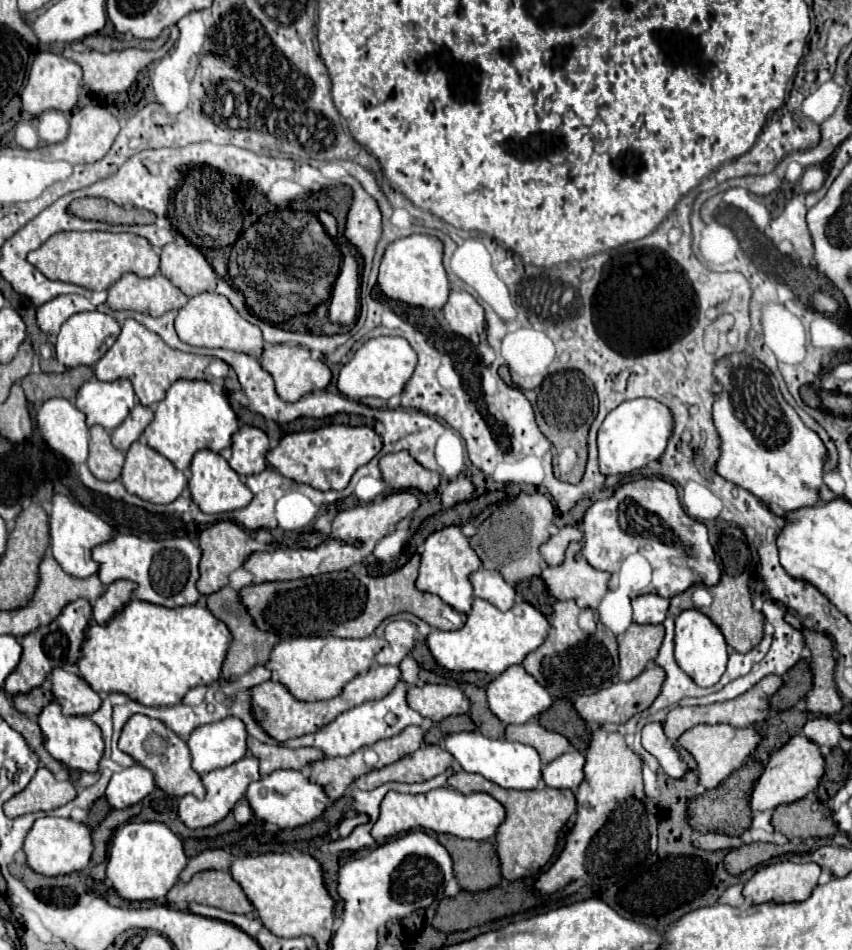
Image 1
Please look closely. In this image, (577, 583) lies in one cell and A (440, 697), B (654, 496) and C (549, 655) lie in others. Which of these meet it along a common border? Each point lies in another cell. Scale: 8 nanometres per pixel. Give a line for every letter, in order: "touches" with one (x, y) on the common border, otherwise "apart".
A: apart
B: touches (593, 566)
C: touches (577, 604)

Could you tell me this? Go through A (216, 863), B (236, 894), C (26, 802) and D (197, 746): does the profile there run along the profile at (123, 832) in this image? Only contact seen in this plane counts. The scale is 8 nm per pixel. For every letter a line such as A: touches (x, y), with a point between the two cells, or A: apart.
A: touches (183, 869)
B: touches (170, 889)
C: apart
D: apart

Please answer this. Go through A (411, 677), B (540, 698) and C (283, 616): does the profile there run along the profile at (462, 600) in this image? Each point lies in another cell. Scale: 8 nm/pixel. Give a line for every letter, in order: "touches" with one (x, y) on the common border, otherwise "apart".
A: apart
B: apart
C: touches (434, 593)

